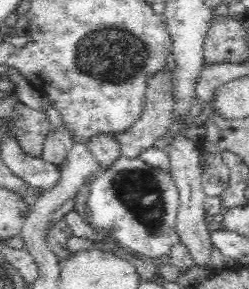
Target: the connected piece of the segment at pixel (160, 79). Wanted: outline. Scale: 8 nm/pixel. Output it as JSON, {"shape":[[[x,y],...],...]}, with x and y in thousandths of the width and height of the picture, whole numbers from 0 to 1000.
{"shape":[[[675,225],[659,249],[643,249],[618,263],[610,277],[594,277],[594,311],[586,311],[586,374],[562,415],[514,446],[506,457],[482,460],[466,481],[482,495],[486,540],[506,547],[562,547],[594,512],[627,498],[627,484],[675,457],[687,401],[695,391],[695,339],[683,325],[683,253]]]}

